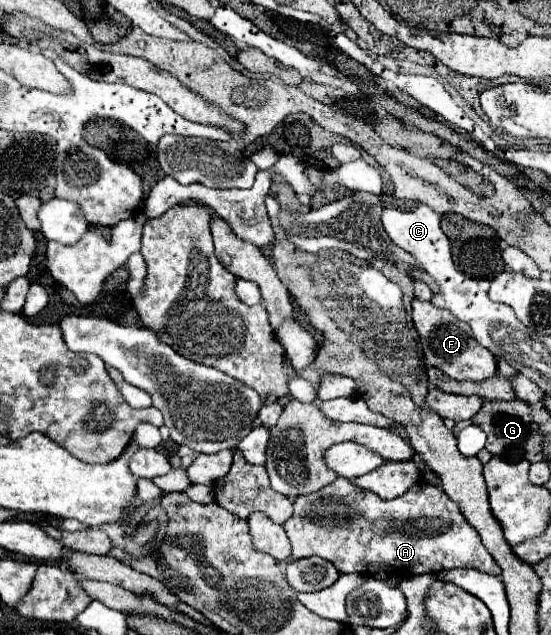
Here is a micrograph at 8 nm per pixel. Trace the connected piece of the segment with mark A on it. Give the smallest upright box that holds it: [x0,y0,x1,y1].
[283,477,499,577]

